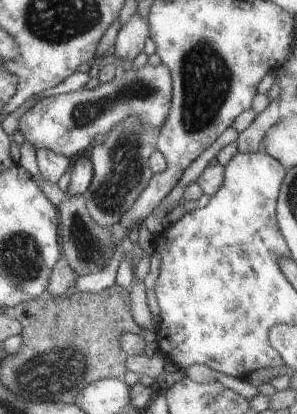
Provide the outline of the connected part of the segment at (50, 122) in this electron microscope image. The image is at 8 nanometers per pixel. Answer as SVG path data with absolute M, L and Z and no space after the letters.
M145 64L141 69L125 70L118 72L117 76L93 90L81 88L68 94L57 94L40 100L35 106L25 111L19 119L19 130L23 133L25 142L29 142L36 150L46 148L63 157L74 159L81 155L91 143L94 143L95 135L105 135L111 131L117 123L123 122L125 118L132 118L135 114L146 126L151 126L159 131L160 127L168 119L172 109L172 74L168 67L160 64L153 67Z

